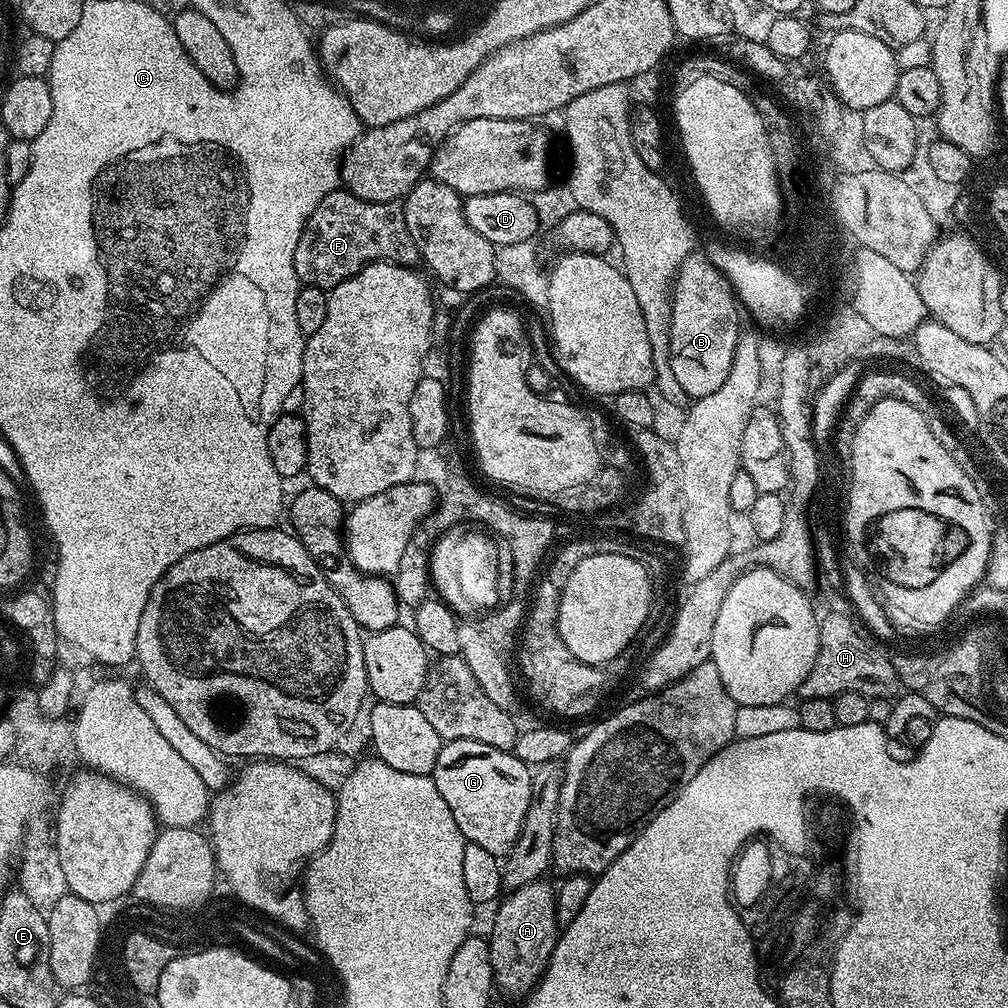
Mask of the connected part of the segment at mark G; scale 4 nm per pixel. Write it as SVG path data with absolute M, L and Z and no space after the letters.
M449 740L438 754L434 779L438 794L446 798L446 806L454 814L454 822L462 830L469 844L484 844L486 850L497 854L509 851L516 840L517 831L524 825L524 811L532 801L532 773L529 765L523 764L516 756L473 740Z

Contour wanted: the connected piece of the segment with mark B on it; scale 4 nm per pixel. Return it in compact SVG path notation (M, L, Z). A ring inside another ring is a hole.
M693 254L685 258L682 266L676 271L676 279L672 282L670 293L672 301L672 317L670 318L670 370L674 370L674 378L678 386L682 386L685 397L693 401L713 394L722 386L730 373L734 361L735 346L742 333L738 301L723 274L711 265L702 254Z

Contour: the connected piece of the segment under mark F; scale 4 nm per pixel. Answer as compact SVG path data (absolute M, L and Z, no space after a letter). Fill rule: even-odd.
M337 190L326 194L322 202L316 204L314 214L304 227L304 233L298 238L298 250L294 250L294 270L301 285L330 290L338 282L346 282L358 270L375 260L388 260L391 264L416 266L421 263L418 246L410 238L410 230L404 221L404 205L400 202L366 202L346 190Z

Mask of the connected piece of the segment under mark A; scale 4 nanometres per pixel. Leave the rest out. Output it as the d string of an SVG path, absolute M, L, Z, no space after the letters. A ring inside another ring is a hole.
M539 878L509 891L499 901L500 909L492 920L492 933L486 936L490 946L490 966L496 979L495 987L499 991L501 988L508 996L527 997L539 984L554 954L558 935L555 910L557 889L546 881Z

